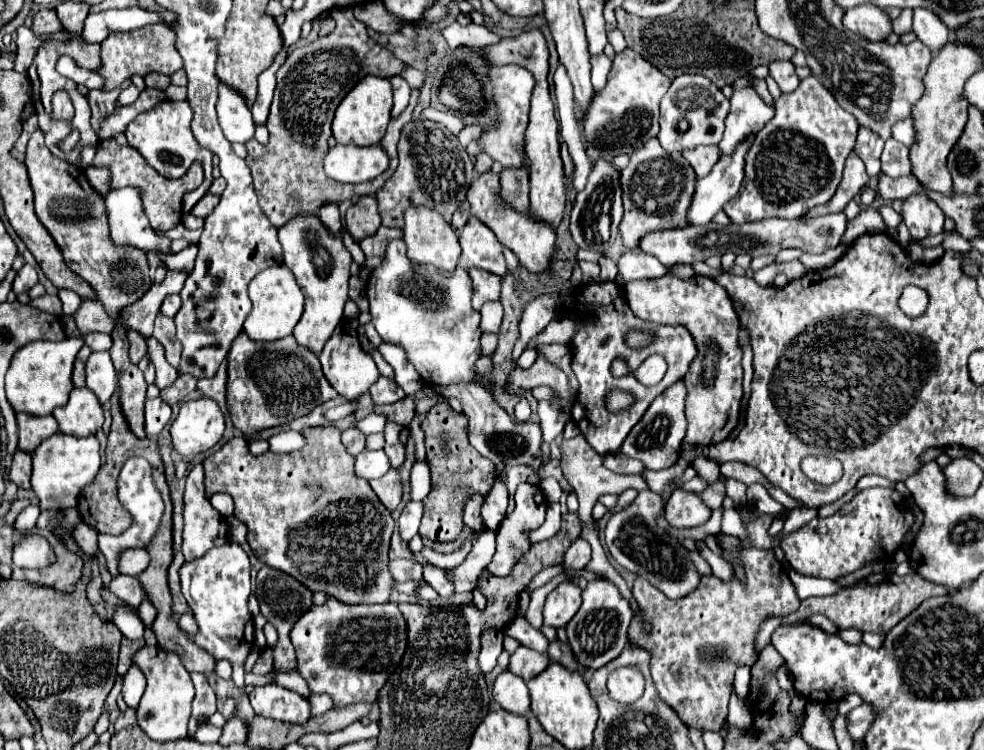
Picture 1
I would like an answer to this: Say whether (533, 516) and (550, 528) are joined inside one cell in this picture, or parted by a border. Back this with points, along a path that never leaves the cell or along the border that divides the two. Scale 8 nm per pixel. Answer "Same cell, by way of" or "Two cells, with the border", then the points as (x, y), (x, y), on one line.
Two cells, with the border (531, 544), (531, 542), (528, 540), (527, 535), (529, 535), (529, 533), (532, 530), (540, 528), (542, 524), (545, 524), (547, 505), (549, 502)

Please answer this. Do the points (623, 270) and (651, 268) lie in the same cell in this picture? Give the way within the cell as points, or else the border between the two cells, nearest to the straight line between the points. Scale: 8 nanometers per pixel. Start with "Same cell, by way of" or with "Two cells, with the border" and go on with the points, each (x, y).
Same cell, by way of (637, 266)

